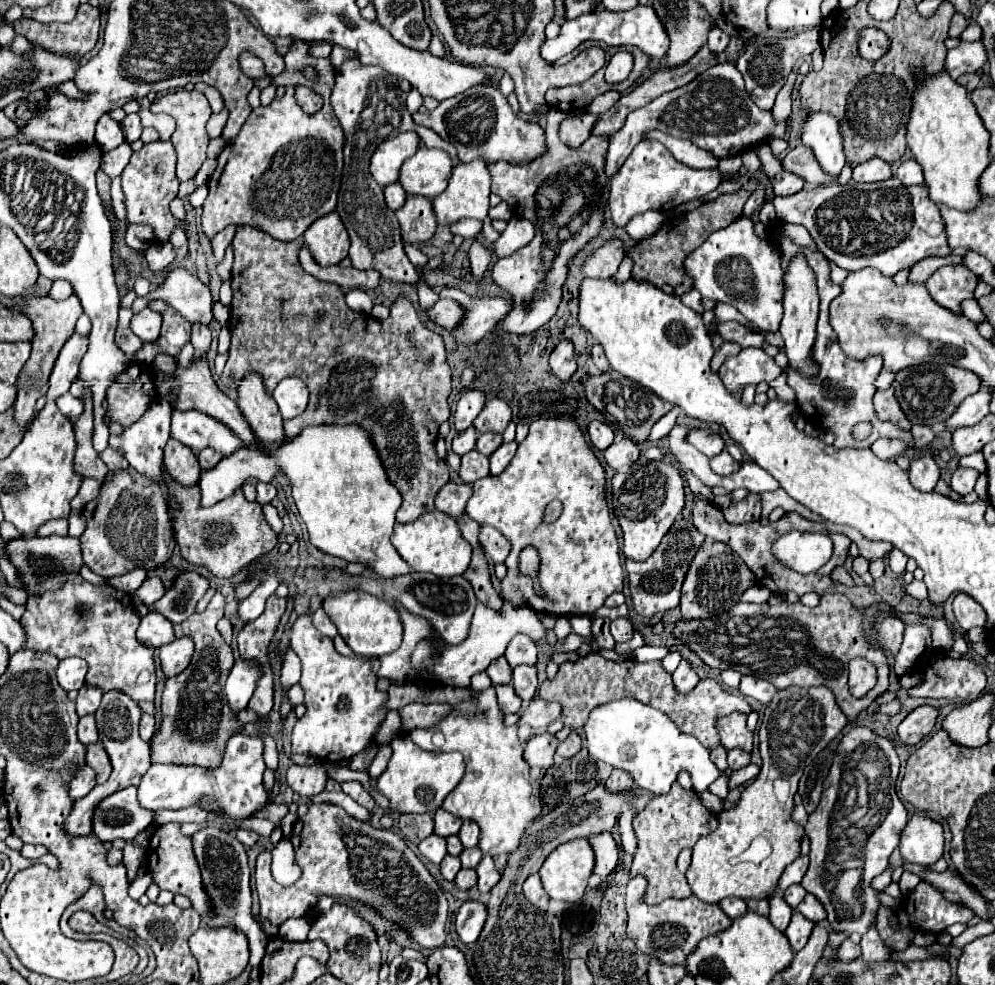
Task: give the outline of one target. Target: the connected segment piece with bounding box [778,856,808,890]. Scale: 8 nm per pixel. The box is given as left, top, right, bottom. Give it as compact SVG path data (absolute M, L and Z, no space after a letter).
M798 856L792 864L786 866L786 870L784 870L778 886L780 886L782 890L786 890L790 884L798 884L798 882L804 878L806 870L808 870L808 856Z

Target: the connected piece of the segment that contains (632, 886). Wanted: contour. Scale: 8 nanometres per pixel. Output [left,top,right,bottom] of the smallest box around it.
[626,878,730,964]

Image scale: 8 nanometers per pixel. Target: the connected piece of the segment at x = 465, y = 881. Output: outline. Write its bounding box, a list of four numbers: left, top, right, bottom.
[456,868,476,890]

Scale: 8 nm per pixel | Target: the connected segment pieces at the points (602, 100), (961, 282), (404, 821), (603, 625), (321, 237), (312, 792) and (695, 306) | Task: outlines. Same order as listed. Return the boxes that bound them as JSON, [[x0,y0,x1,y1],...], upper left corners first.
[[587,90,620,114],[926,264,978,314],[398,814,434,844],[592,618,615,650],[304,212,348,266],[286,764,326,796],[680,288,704,314]]

